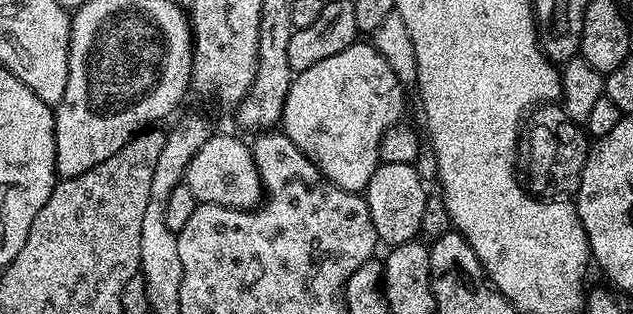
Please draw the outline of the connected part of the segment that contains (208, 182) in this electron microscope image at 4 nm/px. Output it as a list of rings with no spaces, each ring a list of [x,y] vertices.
[[[213,134],[209,137],[205,146],[201,146],[197,154],[193,154],[193,162],[189,162],[185,182],[189,190],[193,190],[195,201],[201,204],[248,209],[256,207],[265,196],[261,174],[251,153],[251,144],[238,140],[235,136]]]

